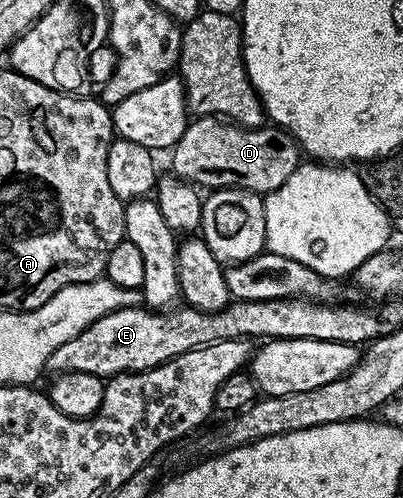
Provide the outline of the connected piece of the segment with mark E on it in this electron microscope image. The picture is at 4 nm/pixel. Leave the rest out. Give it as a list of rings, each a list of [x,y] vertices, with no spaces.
[[[232,300],[220,312],[203,312],[197,308],[189,306],[180,306],[175,310],[153,310],[147,306],[138,308],[119,308],[110,314],[106,314],[102,318],[98,318],[90,326],[86,326],[86,330],[79,332],[74,338],[70,338],[70,342],[62,342],[62,346],[58,346],[58,350],[54,350],[54,354],[50,354],[46,368],[52,374],[61,372],[81,372],[82,374],[94,374],[101,378],[111,378],[122,374],[123,372],[141,372],[142,370],[150,370],[154,366],[158,366],[162,362],[166,362],[170,358],[174,358],[178,354],[186,354],[195,348],[201,348],[204,344],[217,344],[219,340],[242,340],[245,338],[257,338],[256,336],[264,336],[265,341],[269,340],[321,340],[322,342],[338,342],[339,344],[354,344],[357,346],[367,345],[376,339],[385,331],[386,325],[379,320],[372,312],[367,312],[364,308],[335,308],[337,305],[332,302],[317,302],[315,300],[267,300],[266,302],[250,302],[249,300]]]

